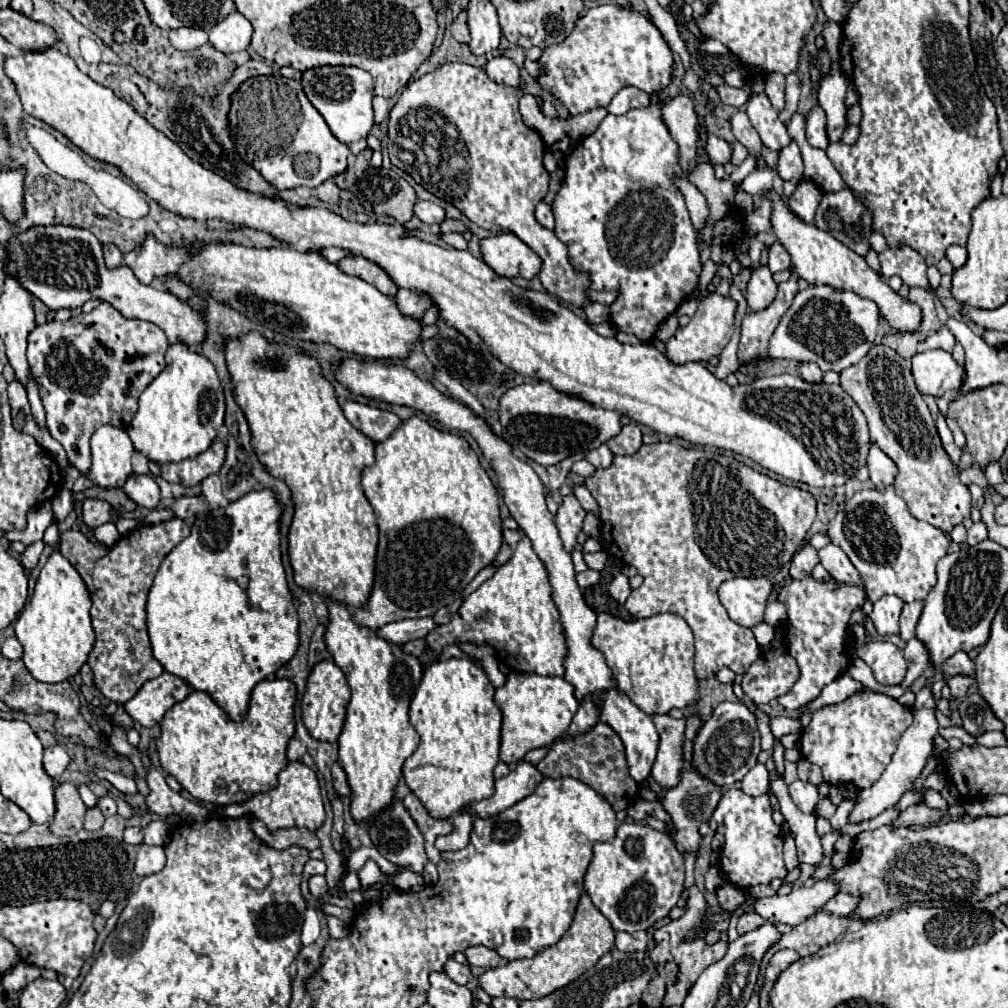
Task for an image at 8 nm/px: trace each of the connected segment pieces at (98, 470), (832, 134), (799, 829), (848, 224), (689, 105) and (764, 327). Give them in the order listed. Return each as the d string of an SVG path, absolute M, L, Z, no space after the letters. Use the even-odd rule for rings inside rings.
M102 425L100 429L94 431L92 435L92 469L90 469L90 479L98 485L98 487L104 487L104 489L110 489L110 487L118 487L126 481L128 475L132 475L132 453L134 453L134 445L128 437L128 433L124 429L118 429L118 427L112 427L112 425Z
M832 67L832 75L824 75L820 81L818 103L826 111L826 119L828 119L826 131L830 141L840 141L844 135L844 129L848 127L848 121L846 121L848 107L844 103L846 87L848 87L848 79L844 79L844 75L836 71L836 67Z
M772 759L766 763L766 767L770 771L770 789L772 789L772 793L776 795L778 803L780 803L782 815L786 817L786 821L792 827L800 863L814 865L814 867L820 865L820 861L824 859L824 849L822 849L822 843L820 843L820 835L816 833L816 817L806 815L806 813L796 809L796 805L792 803L792 799L788 795L786 783L774 771L774 761Z
M844 187L838 193L824 193L816 211L816 227L834 235L838 241L842 241L858 255L866 255L870 251L868 239L872 233L872 211L864 203L860 203L858 195L850 187Z
M680 95L674 99L662 107L662 119L664 119L666 127L670 129L674 141L680 147L682 169L686 173L690 173L696 167L696 141L698 141L696 119L698 119L698 113L694 109L694 101L690 101L692 97Z
M792 275L790 281L778 285L778 295L762 311L754 311L744 315L742 319L742 337L738 347L738 361L740 361L740 373L754 379L760 371L758 363L764 359L770 359L768 355L768 341L772 337L772 331L776 329L780 317L786 313L786 309L792 305L794 295L798 293L796 277Z

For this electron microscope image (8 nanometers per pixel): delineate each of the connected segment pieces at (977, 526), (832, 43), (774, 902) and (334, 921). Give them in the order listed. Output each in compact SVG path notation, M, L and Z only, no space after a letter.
M980 521L980 523L974 523L974 525L968 529L966 543L968 543L968 545L976 545L976 543L980 543L980 541L984 541L984 539L988 539L988 531L986 531L984 523L982 523L982 521Z
M828 23L824 27L824 39L826 39L828 55L836 55L836 51L840 51L840 25Z
M836 879L816 881L812 887L802 885L798 889L792 889L788 895L752 899L748 911L758 913L764 921L788 923L794 927L822 911L824 903L828 903L828 899L832 899L836 893L840 893L840 883L836 883Z
M330 915L326 923L328 923L330 937L334 937L334 939L340 939L340 937L344 937L344 935L348 933L348 927L346 927L346 923L344 923L344 921L340 921L340 919L338 919L338 917L334 917L334 915Z

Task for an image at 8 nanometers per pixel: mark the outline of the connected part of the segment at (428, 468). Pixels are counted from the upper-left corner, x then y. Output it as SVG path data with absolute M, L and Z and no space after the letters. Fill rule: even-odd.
M418 415L400 423L386 441L376 443L376 461L364 467L362 487L378 517L380 541L372 593L362 607L354 609L354 621L358 625L380 629L402 619L432 617L440 607L460 597L468 583L496 557L502 545L500 499L478 455L464 437L444 433Z

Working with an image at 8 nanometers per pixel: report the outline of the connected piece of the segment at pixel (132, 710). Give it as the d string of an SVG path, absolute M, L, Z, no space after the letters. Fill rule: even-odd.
M170 673L144 683L144 687L124 703L126 713L142 727L154 727L162 721L164 713L188 695L188 685Z

